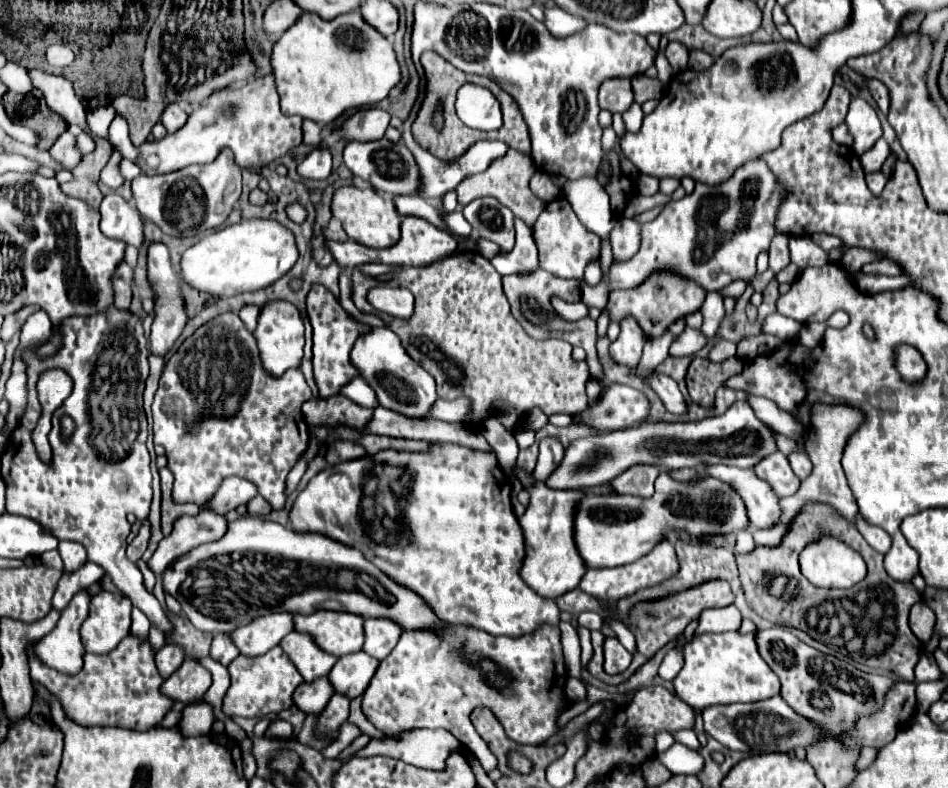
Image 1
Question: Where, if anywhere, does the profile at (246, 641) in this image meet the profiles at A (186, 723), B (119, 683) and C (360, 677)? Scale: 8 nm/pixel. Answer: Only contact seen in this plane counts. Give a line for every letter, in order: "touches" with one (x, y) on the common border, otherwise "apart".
A: apart
B: apart
C: apart

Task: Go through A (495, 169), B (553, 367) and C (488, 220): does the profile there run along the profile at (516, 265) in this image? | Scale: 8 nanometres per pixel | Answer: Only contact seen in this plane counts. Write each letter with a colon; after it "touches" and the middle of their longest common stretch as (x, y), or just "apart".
A: touches (524, 222)
B: touches (496, 269)
C: touches (515, 236)

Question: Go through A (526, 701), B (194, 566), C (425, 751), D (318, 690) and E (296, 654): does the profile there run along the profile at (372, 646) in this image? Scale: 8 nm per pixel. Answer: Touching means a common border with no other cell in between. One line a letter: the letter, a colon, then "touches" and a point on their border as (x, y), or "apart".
A: touches (394, 646)
B: touches (389, 618)
C: apart
D: apart
E: apart

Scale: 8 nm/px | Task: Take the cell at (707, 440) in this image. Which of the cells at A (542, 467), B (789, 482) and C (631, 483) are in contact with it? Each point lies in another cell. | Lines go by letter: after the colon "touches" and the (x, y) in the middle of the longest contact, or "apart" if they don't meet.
A: touches (556, 466)
B: touches (763, 457)
C: touches (630, 468)

